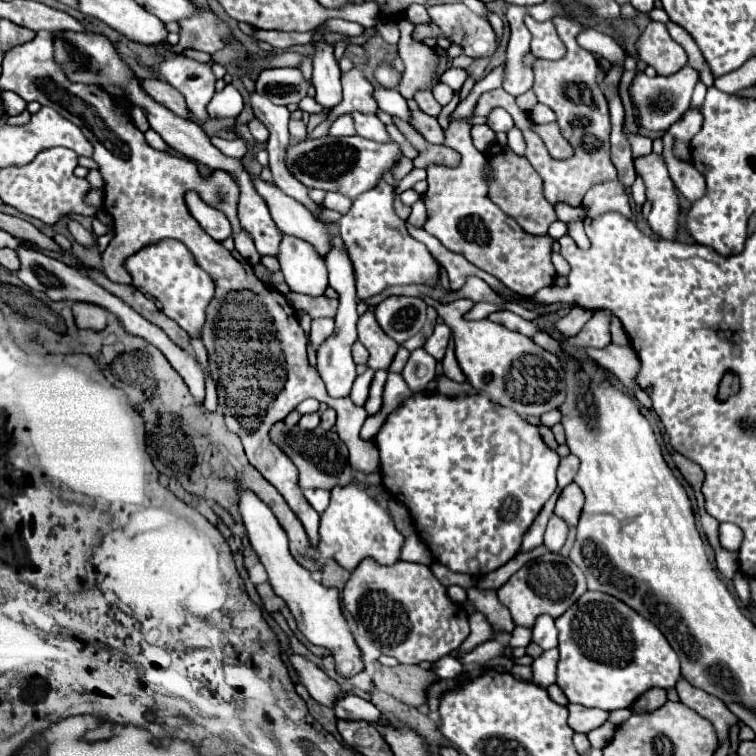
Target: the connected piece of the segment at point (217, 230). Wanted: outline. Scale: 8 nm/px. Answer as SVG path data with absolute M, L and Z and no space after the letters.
M188 193L186 195L186 205L192 213L194 219L198 219L200 227L216 241L224 241L228 237L232 237L232 225L228 221L228 217L220 211L220 209L214 209L210 205L206 205L198 195L194 193Z

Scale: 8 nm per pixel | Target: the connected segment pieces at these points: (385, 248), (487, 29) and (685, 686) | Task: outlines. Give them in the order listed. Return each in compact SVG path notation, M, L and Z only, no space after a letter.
M380 179L378 187L354 199L350 211L340 219L340 235L348 247L360 299L382 293L390 285L426 283L440 273L430 251L406 231L404 221L394 213L394 187Z
M464 3L434 5L428 13L440 27L442 35L460 45L464 55L474 59L492 57L498 49L498 37L488 19L474 15L474 11L470 11Z
M686 679L678 681L676 691L680 695L680 701L686 707L694 709L698 715L706 717L714 725L714 729L718 733L718 741L724 741L728 737L730 727L738 723L738 717L734 717L732 711L720 699L716 699L714 695L708 695L702 689L692 687Z

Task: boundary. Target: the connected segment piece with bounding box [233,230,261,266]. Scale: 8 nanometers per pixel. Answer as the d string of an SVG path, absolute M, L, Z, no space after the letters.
M241 230L233 236L235 249L241 256L249 261L252 266L255 266L261 261L261 255L257 252L252 238L246 231Z

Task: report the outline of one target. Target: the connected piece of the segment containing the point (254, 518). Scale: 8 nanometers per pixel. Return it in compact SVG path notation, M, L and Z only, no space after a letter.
M250 491L240 493L240 513L244 519L244 527L250 535L250 543L252 543L254 551L258 553L258 557L268 573L268 581L270 581L274 593L286 601L302 635L312 645L320 645L320 647L330 649L330 653L336 659L336 671L342 677L352 677L352 675L360 673L366 665L362 659L362 651L356 645L346 619L342 617L338 591L326 589L322 583L312 579L310 571L306 571L302 565L298 565L294 561L294 557L288 551L288 537L282 531L278 519L270 511L270 507L266 503L262 503L254 493L250 493Z

